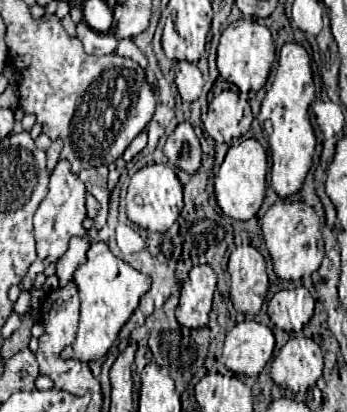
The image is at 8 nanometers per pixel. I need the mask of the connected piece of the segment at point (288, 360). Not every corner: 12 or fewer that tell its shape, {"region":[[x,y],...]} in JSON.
{"region":[[291,337],[271,363],[271,379],[293,393],[311,389],[323,353]]}

